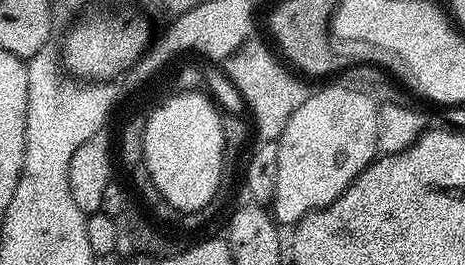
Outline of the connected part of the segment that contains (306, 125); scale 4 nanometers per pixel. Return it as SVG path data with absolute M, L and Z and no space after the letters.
M346 85L339 87L323 87L312 90L311 95L289 117L281 137L277 140L277 189L271 198L269 210L276 224L294 225L310 213L328 207L335 199L345 193L345 189L376 159L383 155L392 155L413 145L424 131L428 130L429 123L419 111L411 107L403 107L399 103L380 103L379 100L369 97L365 93L355 91Z

